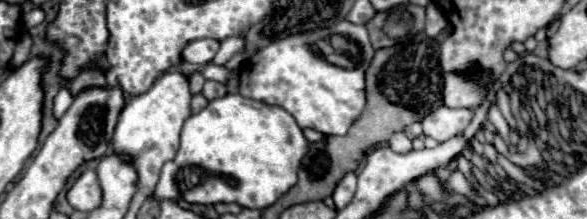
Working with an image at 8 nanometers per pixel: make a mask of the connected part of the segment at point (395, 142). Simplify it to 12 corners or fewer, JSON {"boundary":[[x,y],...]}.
{"boundary":[[405,132],[391,136],[389,146],[395,152],[409,152],[411,138]]}

